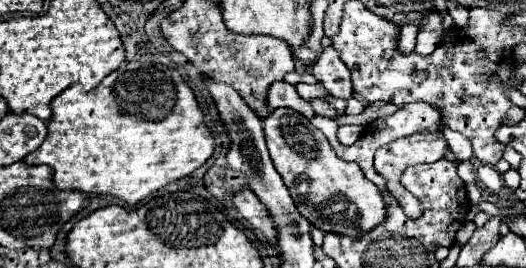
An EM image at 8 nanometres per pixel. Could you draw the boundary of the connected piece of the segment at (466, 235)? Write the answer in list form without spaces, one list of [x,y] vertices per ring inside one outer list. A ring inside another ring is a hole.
[[[464,222],[464,226],[460,226],[455,235],[455,240],[458,244],[464,245],[470,240],[472,234],[476,230],[474,222]]]

